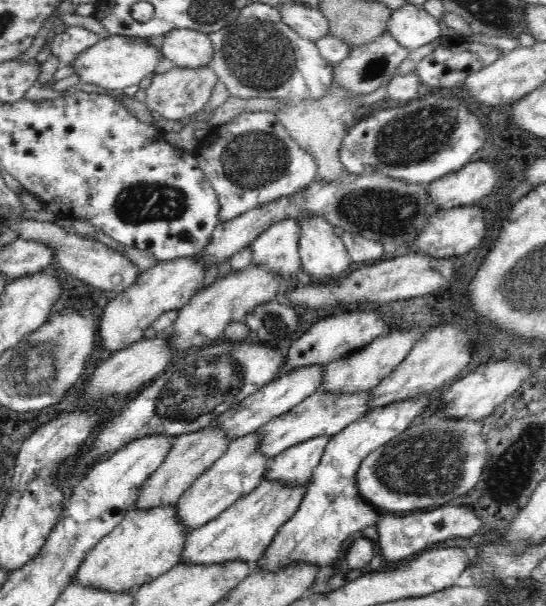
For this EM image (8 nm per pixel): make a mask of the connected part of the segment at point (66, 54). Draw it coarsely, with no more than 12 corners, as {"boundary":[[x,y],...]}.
{"boundary":[[82,26],[56,31],[50,53],[63,65],[101,39]]}

